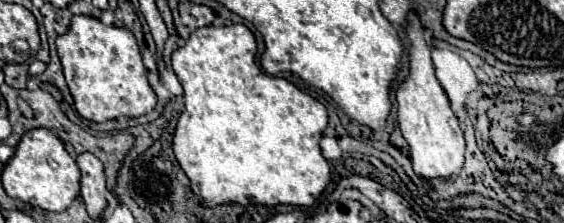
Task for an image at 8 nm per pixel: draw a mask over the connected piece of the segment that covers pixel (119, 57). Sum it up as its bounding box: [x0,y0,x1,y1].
[55,16,157,122]

